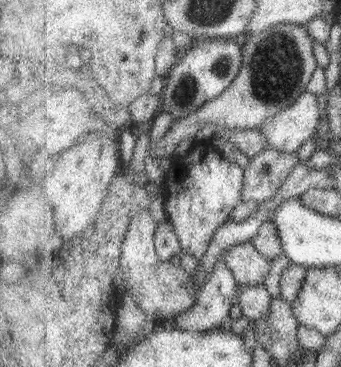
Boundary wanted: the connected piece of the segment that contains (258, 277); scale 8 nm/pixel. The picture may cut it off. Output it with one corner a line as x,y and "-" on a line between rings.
253,242
227,249
223,258
241,286
260,285
271,273
271,260
267,260

